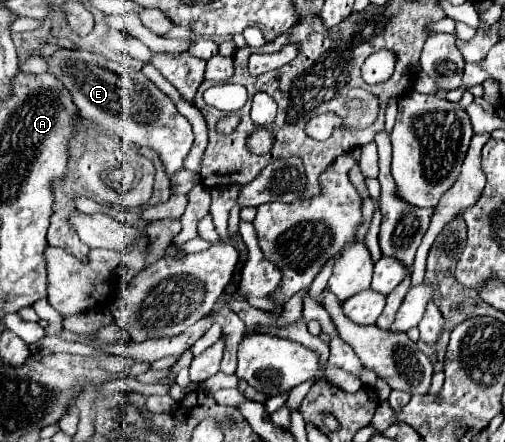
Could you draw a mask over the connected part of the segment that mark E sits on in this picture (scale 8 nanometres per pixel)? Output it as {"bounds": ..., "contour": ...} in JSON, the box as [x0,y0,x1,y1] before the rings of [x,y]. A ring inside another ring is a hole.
{"bounds":[49,49,193,177],"contour":[[[69,49],[51,55],[49,73],[59,77],[71,91],[73,103],[85,119],[123,139],[135,139],[137,145],[155,149],[161,155],[169,177],[183,167],[183,157],[193,145],[189,121],[177,111],[165,93],[161,93],[145,75],[141,75],[139,69],[131,67],[129,63],[109,61],[103,55],[83,49]]]}

